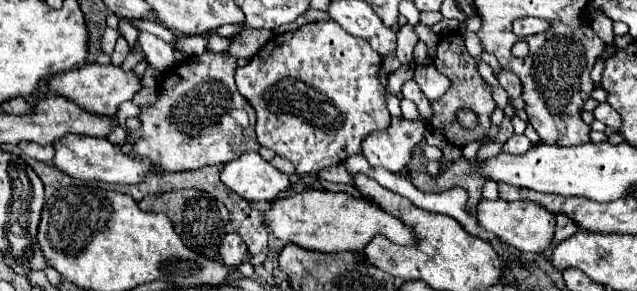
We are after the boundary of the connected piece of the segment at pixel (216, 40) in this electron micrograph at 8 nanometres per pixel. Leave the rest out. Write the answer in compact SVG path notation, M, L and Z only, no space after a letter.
M211 33L211 35L209 35L209 45L207 45L207 49L209 49L209 51L219 51L219 53L223 53L225 49L229 49L229 45L231 45L239 35L241 35L241 33L233 35L233 37L221 37L221 35Z

